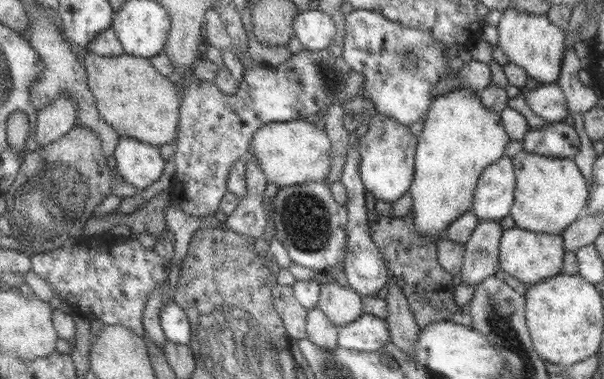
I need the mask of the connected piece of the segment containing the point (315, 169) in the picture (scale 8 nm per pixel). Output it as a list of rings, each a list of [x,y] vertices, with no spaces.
[[[305,120],[272,122],[261,127],[251,141],[250,151],[268,182],[277,188],[301,185],[310,181],[321,182],[331,173],[333,163],[331,138],[327,135],[326,128],[321,130],[315,123]]]

